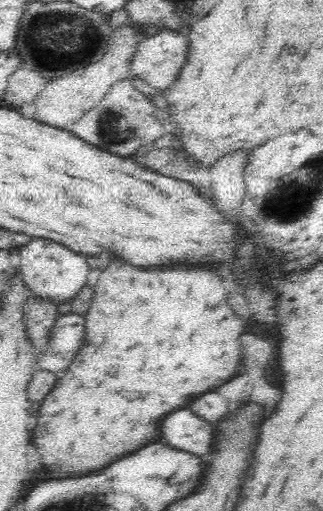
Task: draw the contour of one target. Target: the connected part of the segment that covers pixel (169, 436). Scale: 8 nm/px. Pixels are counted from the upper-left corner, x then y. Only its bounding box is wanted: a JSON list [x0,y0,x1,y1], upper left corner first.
[161,408,215,456]

